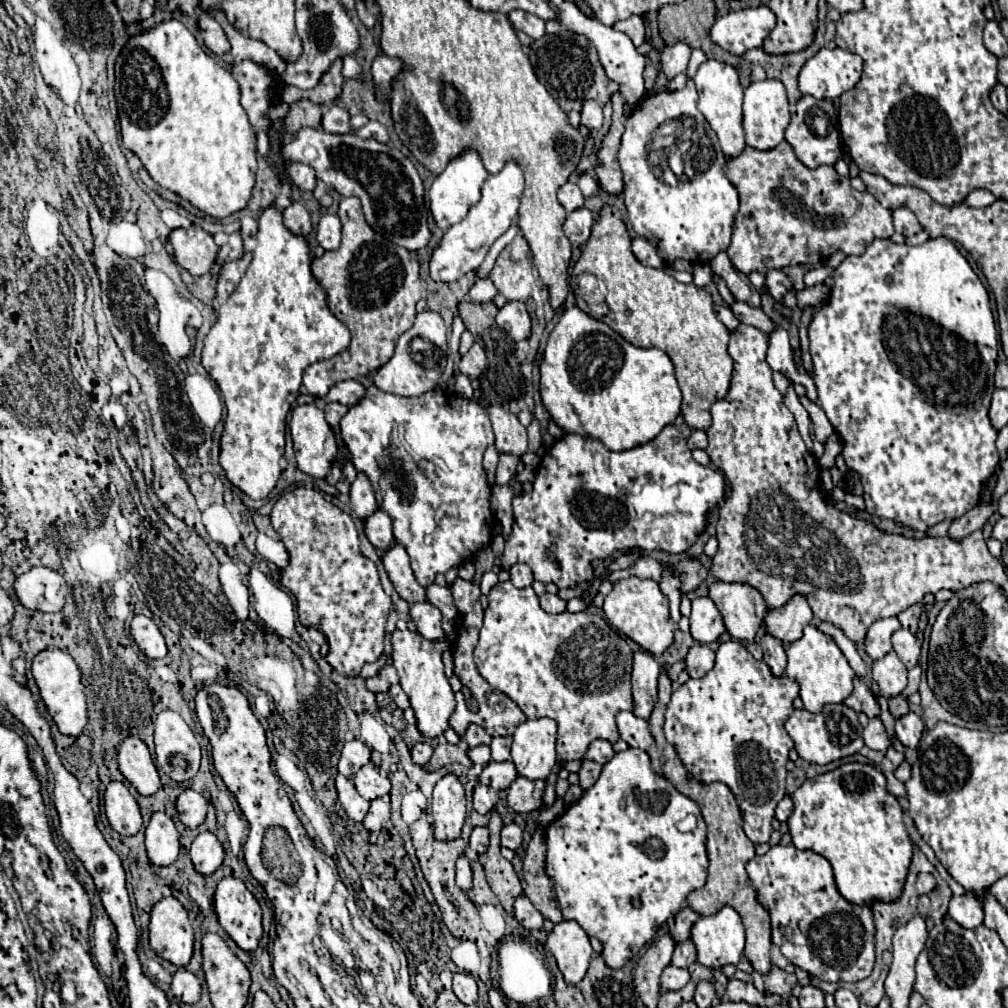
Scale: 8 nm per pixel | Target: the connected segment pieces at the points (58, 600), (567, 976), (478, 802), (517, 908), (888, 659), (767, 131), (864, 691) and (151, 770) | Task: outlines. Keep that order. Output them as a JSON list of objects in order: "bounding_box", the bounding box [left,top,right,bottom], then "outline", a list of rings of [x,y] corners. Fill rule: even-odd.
[{"bounding_box":[14,568,68,612],"outline":[[[30,568],[16,576],[14,592],[24,608],[40,612],[58,612],[64,606],[68,586],[58,572],[50,568]]]},{"bounding_box":[546,920,592,986],"outline":[[[564,920],[554,926],[546,942],[548,950],[556,958],[556,964],[568,986],[578,984],[588,970],[592,958],[592,946],[588,934],[574,920]]]},{"bounding_box":[474,784,498,814],"outline":[[[476,784],[474,788],[474,810],[478,814],[488,814],[498,802],[498,794],[496,790],[484,786],[484,784]]]},{"bounding_box":[514,894,544,930],"outline":[[[522,894],[514,902],[514,918],[524,926],[526,930],[540,930],[544,924],[542,914],[532,906],[532,902]]]},{"bounding_box":[872,652,906,698],"outline":[[[888,652],[872,666],[872,678],[876,680],[880,694],[886,698],[898,696],[906,688],[906,666],[900,662],[896,652]]]},{"bounding_box":[744,80,790,150],"outline":[[[762,80],[754,82],[744,90],[744,134],[746,144],[758,150],[770,150],[784,140],[784,130],[790,122],[788,98],[784,86],[778,80]]]},{"bounding_box":[844,678,880,718],"outline":[[[854,678],[854,690],[852,694],[844,700],[846,706],[850,706],[854,712],[864,712],[868,718],[876,718],[880,716],[880,706],[876,702],[876,698],[870,694],[870,690],[858,680]]]},{"bounding_box":[118,738,160,796],"outline":[[[128,738],[118,750],[118,766],[122,776],[142,796],[152,796],[160,788],[160,778],[148,746],[140,738]]]}]

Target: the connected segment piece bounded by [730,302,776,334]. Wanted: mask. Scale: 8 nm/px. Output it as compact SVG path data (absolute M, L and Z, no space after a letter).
M734 302L734 304L730 306L730 310L734 312L734 316L736 316L742 324L754 326L754 328L758 328L758 330L764 332L764 334L770 334L770 332L776 328L774 322L762 312L762 308L752 308L752 306L744 304L744 302Z

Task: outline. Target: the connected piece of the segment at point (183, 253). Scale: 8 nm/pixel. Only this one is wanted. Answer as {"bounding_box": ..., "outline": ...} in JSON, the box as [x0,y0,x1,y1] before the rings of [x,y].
{"bounding_box":[168,226,218,276],"outline":[[[200,226],[172,230],[168,242],[172,246],[176,264],[190,272],[192,276],[208,274],[212,264],[216,262],[218,246],[214,238]]]}

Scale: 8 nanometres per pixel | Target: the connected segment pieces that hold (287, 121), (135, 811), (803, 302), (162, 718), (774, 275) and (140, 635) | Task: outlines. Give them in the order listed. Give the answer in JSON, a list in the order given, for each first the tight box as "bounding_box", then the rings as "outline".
[{"bounding_box":[284,100,322,134],"outline":[[[298,100],[298,102],[290,104],[288,114],[284,116],[284,128],[288,134],[298,132],[302,126],[318,128],[320,116],[322,116],[322,108],[318,104],[310,102],[310,100]]]},{"bounding_box":[104,782,142,836],"outline":[[[110,782],[104,792],[104,812],[112,830],[122,836],[134,836],[142,828],[140,808],[122,782]]]},{"bounding_box":[796,283,830,309],"outline":[[[824,283],[806,287],[804,290],[796,291],[797,306],[802,309],[806,306],[820,308],[826,304],[829,295],[830,289]]]},{"bounding_box":[154,712,200,782],"outline":[[[160,712],[154,720],[156,764],[176,782],[190,780],[200,768],[200,744],[178,712]]]},{"bounding_box":[766,270,792,304],"outline":[[[772,270],[772,272],[768,272],[768,274],[766,274],[766,286],[768,286],[772,298],[774,298],[776,302],[780,302],[780,304],[782,304],[782,298],[784,298],[786,290],[792,288],[790,280],[786,278],[786,274],[782,274],[782,270]]]},{"bounding_box":[130,614,168,658],"outline":[[[144,614],[134,616],[130,624],[130,634],[134,642],[138,644],[138,648],[146,654],[146,658],[164,658],[166,656],[168,650],[164,644],[164,636],[160,634],[158,626]]]}]

